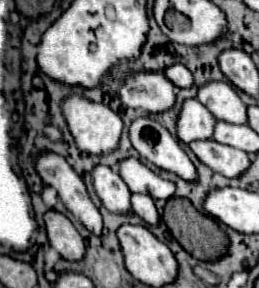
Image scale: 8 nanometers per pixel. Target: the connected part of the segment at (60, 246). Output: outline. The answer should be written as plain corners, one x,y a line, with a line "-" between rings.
49,209
43,215
43,219
47,225
47,239
63,259
73,261
85,255
85,245
83,245
81,235
63,213

